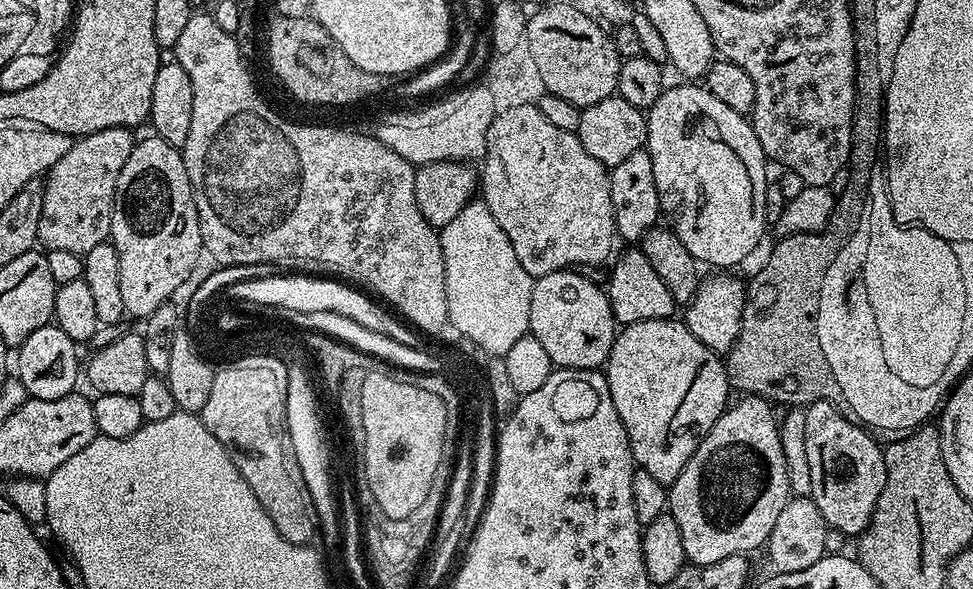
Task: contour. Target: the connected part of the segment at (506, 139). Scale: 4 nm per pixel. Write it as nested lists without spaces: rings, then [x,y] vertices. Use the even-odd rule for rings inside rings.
[[[535,103],[505,108],[493,118],[486,138],[482,167],[484,167],[484,172],[482,168],[478,176],[478,188],[482,193],[482,203],[490,210],[490,214],[494,214],[498,226],[502,226],[502,230],[506,230],[506,238],[510,238],[510,246],[514,246],[514,254],[518,254],[518,262],[522,262],[522,270],[526,270],[526,274],[535,278],[551,272],[563,272],[573,266],[584,266],[580,264],[600,264],[608,255],[610,255],[609,257],[613,255],[612,243],[617,243],[618,237],[614,222],[614,206],[610,198],[609,169],[605,168],[602,162],[598,162],[598,158],[586,154],[586,146],[582,146],[582,142],[575,132],[567,132],[554,126]]]

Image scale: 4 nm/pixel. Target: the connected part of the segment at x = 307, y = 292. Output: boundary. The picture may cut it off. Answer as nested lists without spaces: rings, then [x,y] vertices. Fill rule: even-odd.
[[[279,274],[274,277],[239,281],[236,284],[229,285],[226,292],[236,292],[236,301],[239,296],[248,296],[244,303],[248,306],[253,300],[264,300],[260,306],[264,310],[285,308],[289,314],[297,312],[346,314],[346,318],[354,318],[354,322],[358,322],[360,326],[366,326],[366,330],[374,330],[378,334],[386,334],[386,338],[394,338],[394,342],[406,342],[414,347],[418,343],[413,339],[415,331],[404,320],[389,311],[383,303],[373,299],[367,291],[361,290],[343,280],[321,278],[316,274]]]

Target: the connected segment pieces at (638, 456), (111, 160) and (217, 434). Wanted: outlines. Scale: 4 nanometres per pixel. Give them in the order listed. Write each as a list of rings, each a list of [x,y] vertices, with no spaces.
[[[679,319],[647,320],[623,325],[617,331],[606,375],[636,467],[671,486],[710,426],[729,407],[725,361],[702,346]]]
[[[107,128],[73,139],[70,150],[66,150],[66,154],[62,154],[58,162],[54,162],[43,181],[45,184],[44,189],[42,188],[42,212],[38,218],[36,238],[41,245],[44,244],[45,249],[70,250],[70,254],[83,256],[84,253],[94,250],[94,246],[109,239],[118,174],[122,174],[122,166],[126,166],[126,158],[130,158],[136,142],[137,137],[131,128]]]
[[[241,358],[214,374],[210,398],[198,415],[206,430],[228,449],[234,466],[246,478],[246,486],[254,490],[254,498],[262,502],[262,510],[270,514],[278,534],[291,544],[311,545],[318,536],[316,512],[290,440],[286,398],[287,376],[252,376]]]

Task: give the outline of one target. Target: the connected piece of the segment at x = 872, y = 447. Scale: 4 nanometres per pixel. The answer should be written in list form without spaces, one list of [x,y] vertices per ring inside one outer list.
[[[819,400],[804,408],[806,459],[810,462],[810,479],[814,481],[810,499],[818,506],[818,510],[822,510],[822,518],[829,529],[836,531],[837,528],[842,535],[856,538],[868,529],[868,521],[874,514],[874,506],[882,494],[882,486],[886,486],[886,466],[881,445],[876,445],[859,423],[853,422],[847,415],[844,417],[834,405],[832,400]]]

